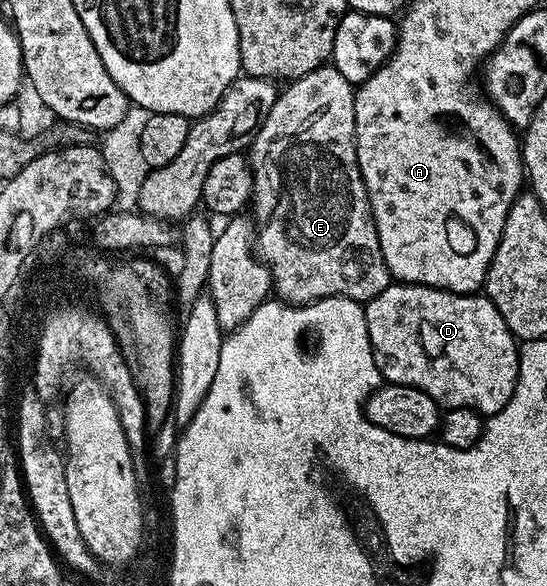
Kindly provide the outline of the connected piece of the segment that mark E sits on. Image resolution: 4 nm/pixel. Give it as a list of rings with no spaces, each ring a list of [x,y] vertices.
[[[329,63],[310,71],[310,75],[302,75],[287,86],[288,89],[277,96],[270,115],[260,124],[250,141],[250,164],[252,167],[252,199],[250,213],[258,226],[254,248],[261,261],[272,272],[272,287],[279,300],[290,305],[309,305],[311,301],[327,297],[349,297],[361,303],[374,299],[386,287],[393,284],[394,278],[386,267],[386,259],[382,257],[382,243],[378,243],[378,231],[374,223],[374,215],[370,207],[370,199],[366,191],[366,183],[362,179],[362,171],[358,167],[358,151],[356,150],[356,128],[354,127],[354,99],[356,89],[342,76],[335,65]]]

